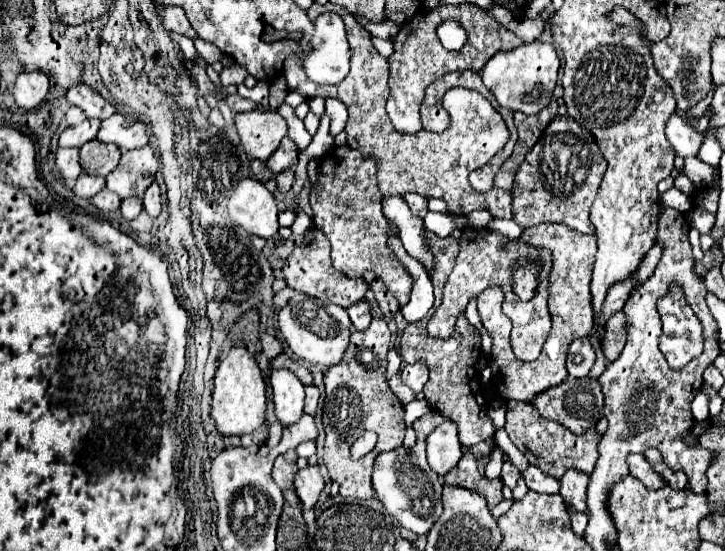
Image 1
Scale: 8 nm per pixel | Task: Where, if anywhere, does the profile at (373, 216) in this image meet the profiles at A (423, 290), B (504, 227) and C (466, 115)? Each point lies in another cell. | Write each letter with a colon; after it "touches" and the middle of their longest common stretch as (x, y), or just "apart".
A: touches (403, 265)
B: apart
C: touches (375, 167)

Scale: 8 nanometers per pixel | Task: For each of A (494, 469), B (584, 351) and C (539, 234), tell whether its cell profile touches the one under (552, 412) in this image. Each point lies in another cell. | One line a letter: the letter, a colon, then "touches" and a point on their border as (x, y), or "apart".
A: apart
B: touches (577, 377)
C: touches (548, 389)

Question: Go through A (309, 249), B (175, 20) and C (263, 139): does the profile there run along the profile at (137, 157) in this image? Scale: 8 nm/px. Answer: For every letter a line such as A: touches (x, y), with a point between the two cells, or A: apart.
A: apart
B: apart
C: apart

